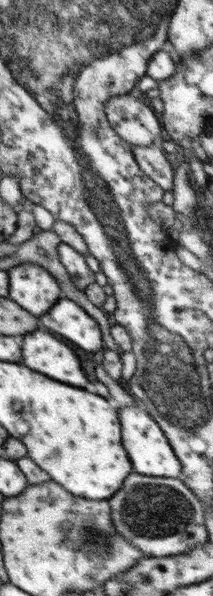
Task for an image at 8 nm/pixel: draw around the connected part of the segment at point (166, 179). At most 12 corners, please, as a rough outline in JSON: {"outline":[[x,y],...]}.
{"outline":[[160,142],[131,145],[141,171],[161,189],[174,186],[175,163]]}

